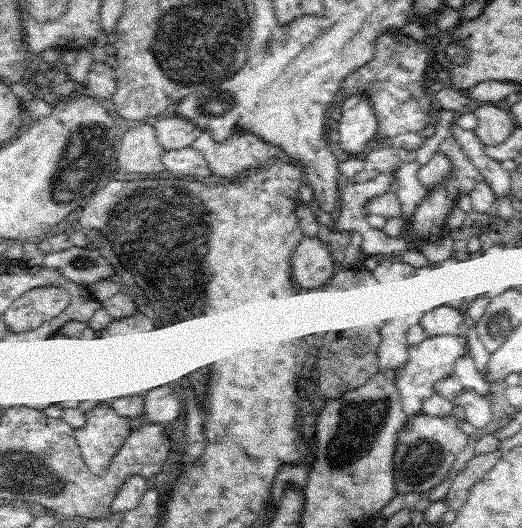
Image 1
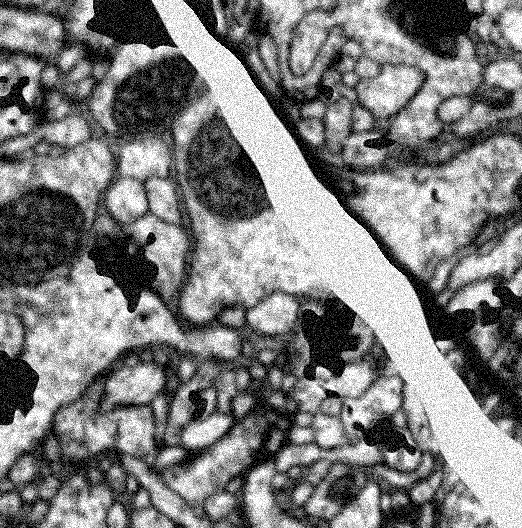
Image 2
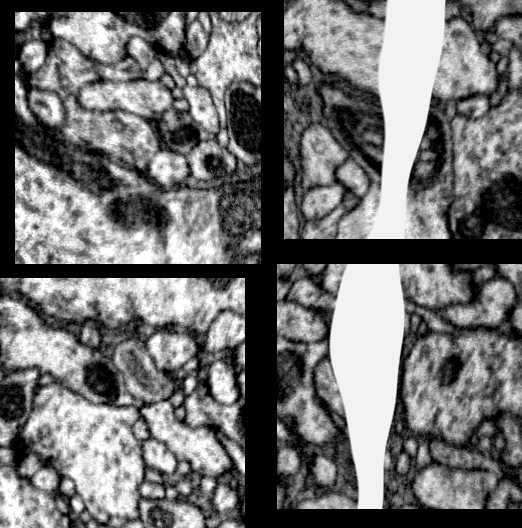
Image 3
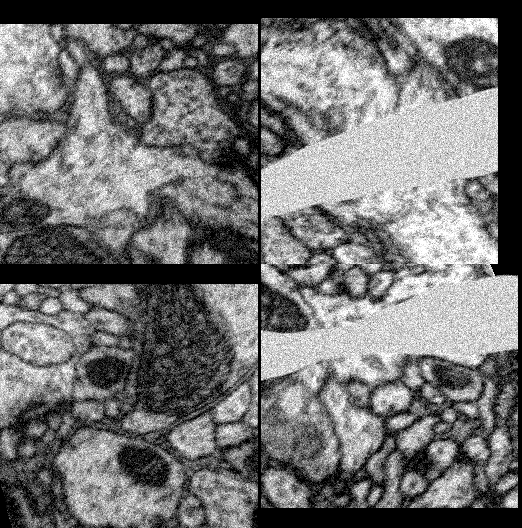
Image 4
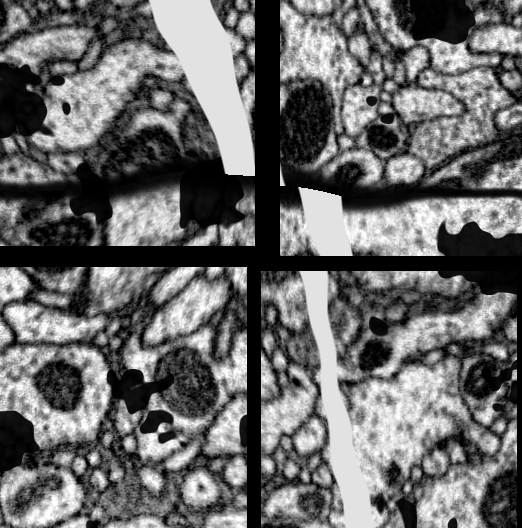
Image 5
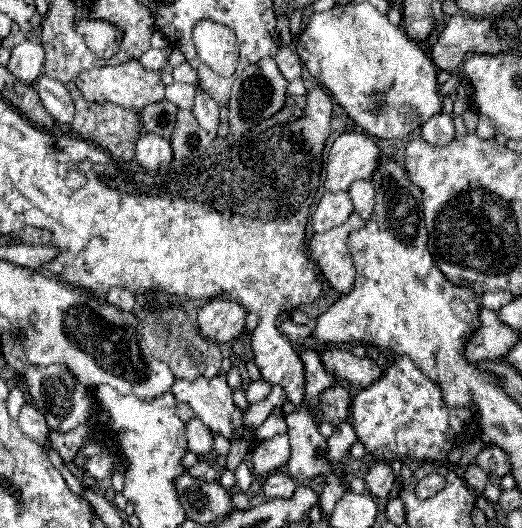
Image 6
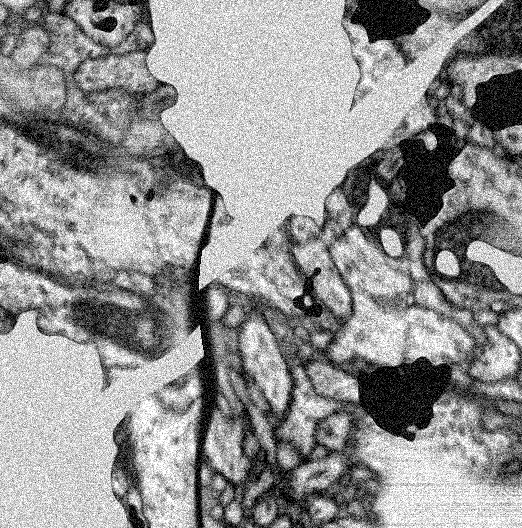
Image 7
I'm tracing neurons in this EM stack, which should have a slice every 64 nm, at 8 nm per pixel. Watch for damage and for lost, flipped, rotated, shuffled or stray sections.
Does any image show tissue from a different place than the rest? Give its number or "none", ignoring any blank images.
none

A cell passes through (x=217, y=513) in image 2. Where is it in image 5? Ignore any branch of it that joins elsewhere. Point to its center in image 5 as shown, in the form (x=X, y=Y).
(x=237, y=474)

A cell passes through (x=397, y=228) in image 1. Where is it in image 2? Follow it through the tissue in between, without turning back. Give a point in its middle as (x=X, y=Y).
(x=242, y=404)

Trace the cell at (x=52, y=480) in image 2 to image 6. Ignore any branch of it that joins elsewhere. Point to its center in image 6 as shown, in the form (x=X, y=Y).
(x=475, y=478)

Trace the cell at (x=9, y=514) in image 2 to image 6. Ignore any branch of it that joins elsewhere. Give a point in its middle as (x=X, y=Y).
(x=509, y=500)

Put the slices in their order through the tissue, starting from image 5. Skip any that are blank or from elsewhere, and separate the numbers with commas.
5, 3, 7, 6, 4, 1, 2

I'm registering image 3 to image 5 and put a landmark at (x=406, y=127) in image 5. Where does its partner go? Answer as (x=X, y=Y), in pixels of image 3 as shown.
(x=159, y=123)

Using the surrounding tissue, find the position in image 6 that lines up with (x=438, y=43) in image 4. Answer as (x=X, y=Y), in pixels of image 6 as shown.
(x=60, y=302)

